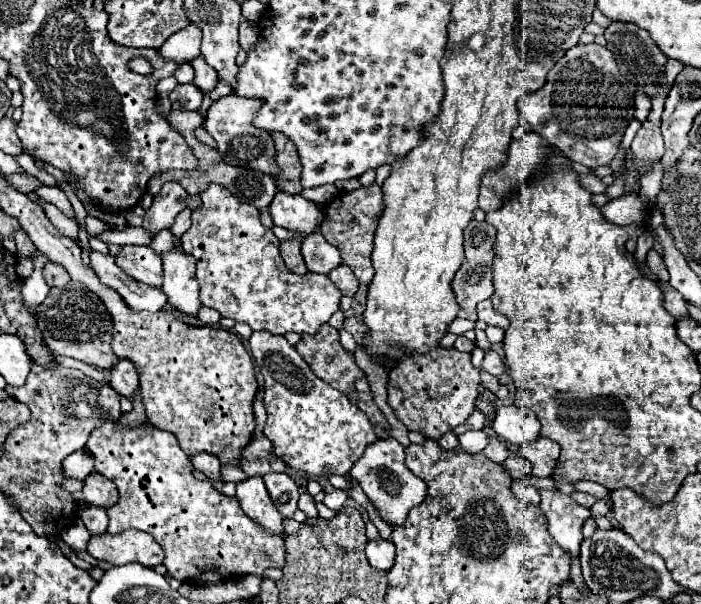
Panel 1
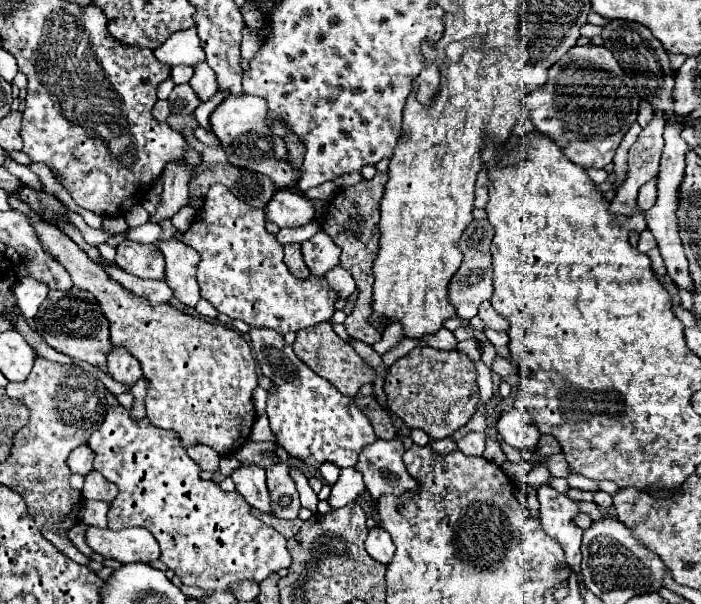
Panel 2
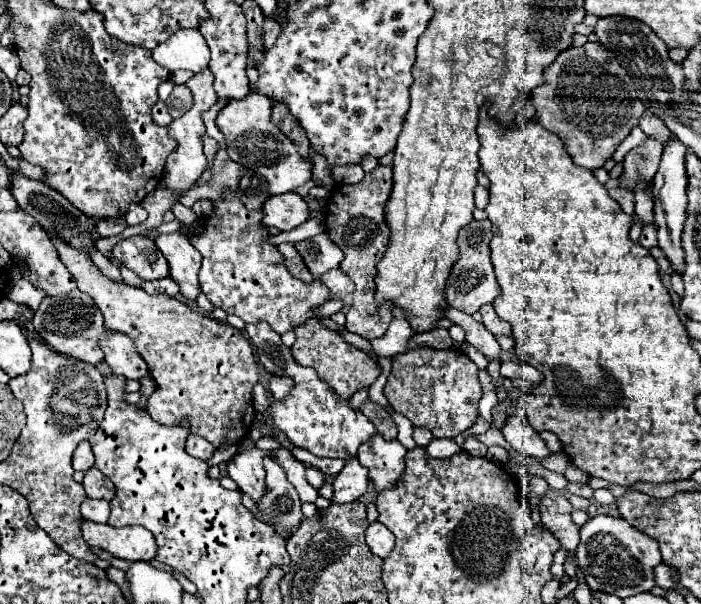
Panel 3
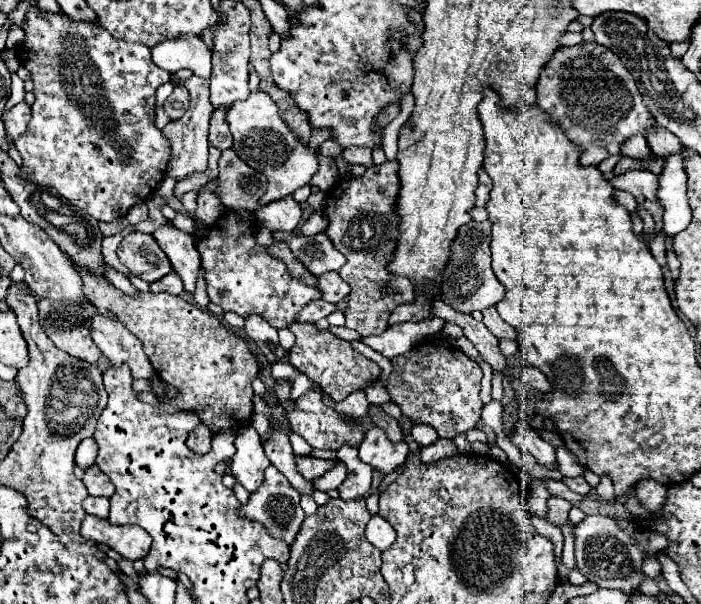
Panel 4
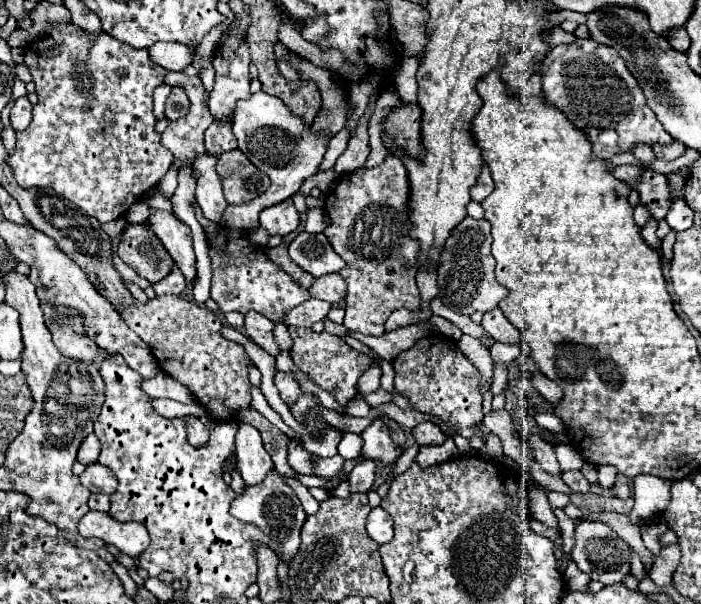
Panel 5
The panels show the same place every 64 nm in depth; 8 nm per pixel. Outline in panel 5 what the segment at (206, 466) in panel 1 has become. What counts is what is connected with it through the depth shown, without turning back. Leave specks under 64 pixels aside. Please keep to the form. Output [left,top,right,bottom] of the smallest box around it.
[184,416,208,446]

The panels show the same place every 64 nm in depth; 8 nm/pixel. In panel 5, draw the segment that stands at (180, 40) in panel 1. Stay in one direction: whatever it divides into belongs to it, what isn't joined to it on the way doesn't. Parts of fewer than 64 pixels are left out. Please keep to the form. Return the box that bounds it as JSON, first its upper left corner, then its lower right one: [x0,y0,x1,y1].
[148,42,215,104]

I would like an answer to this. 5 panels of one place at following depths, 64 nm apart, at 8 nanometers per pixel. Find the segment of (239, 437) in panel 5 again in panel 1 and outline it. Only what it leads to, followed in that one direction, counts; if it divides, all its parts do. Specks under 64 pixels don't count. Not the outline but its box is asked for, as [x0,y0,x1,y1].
[236,476,282,534]

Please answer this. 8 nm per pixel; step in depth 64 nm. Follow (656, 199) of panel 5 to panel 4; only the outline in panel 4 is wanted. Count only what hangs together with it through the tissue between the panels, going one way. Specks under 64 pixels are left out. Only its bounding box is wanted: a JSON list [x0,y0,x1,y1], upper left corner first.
[612,170,662,234]

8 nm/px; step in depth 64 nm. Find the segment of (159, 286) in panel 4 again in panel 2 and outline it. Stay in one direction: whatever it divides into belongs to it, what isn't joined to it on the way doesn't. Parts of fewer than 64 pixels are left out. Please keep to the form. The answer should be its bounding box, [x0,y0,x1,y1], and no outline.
[106,264,174,304]

